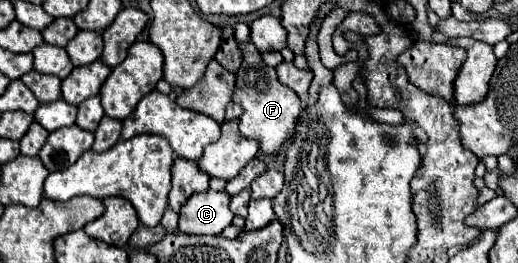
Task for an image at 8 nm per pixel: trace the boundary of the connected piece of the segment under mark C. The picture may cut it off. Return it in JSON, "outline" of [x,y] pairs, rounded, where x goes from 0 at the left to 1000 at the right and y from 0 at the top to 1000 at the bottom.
{"outline":[[[402,719],[398,734],[378,734],[347,802],[344,878],[367,894],[425,894],[452,833],[444,802],[444,741],[436,726]]]}

